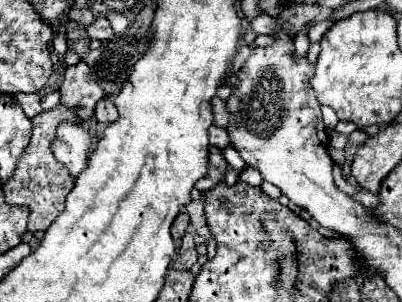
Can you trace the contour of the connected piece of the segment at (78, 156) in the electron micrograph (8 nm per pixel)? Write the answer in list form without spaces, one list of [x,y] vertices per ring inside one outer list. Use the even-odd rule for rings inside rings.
[[[64,122],[60,124],[56,132],[56,142],[52,146],[54,158],[70,172],[72,178],[76,178],[88,166],[90,144],[90,134],[84,126]]]

